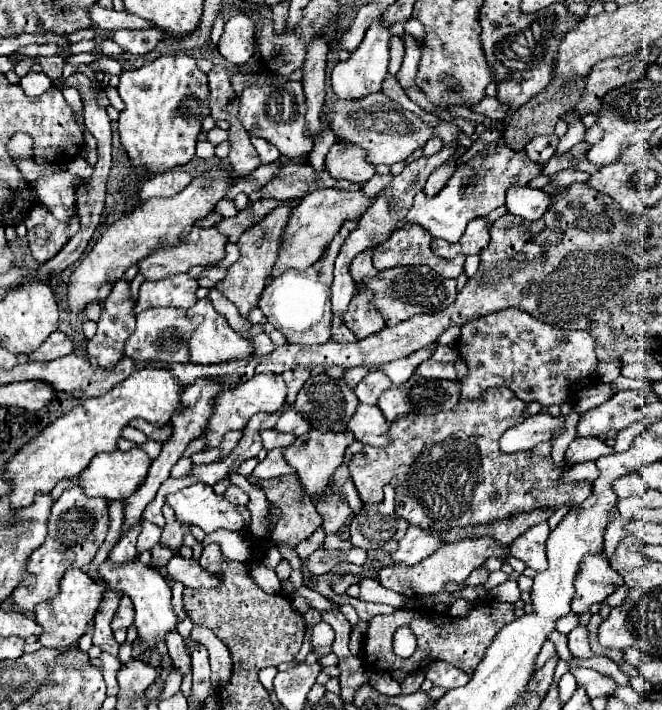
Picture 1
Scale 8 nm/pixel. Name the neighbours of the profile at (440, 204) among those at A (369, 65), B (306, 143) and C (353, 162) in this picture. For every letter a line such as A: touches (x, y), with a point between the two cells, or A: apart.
A: apart
B: apart
C: apart

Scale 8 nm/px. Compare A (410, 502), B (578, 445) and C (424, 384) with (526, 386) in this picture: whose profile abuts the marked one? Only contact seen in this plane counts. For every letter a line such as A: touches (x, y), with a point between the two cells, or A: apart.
A: touches (500, 387)
B: apart
C: touches (460, 390)

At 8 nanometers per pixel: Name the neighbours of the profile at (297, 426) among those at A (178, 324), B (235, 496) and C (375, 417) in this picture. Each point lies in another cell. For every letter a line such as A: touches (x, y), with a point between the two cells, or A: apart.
A: apart
B: apart
C: apart

